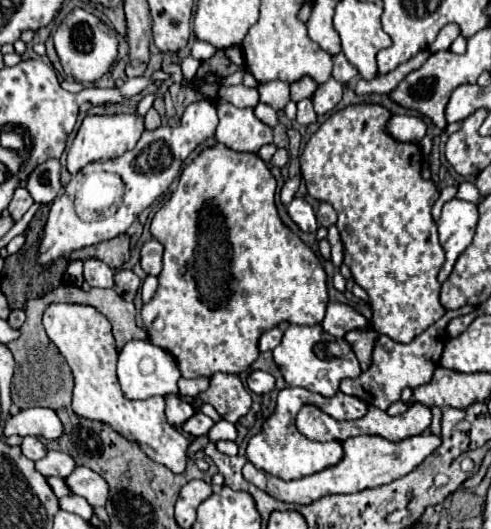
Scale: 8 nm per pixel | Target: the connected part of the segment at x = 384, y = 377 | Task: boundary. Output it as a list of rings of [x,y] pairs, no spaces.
[[[465,305],[465,307],[457,309],[457,311],[447,311],[437,323],[433,323],[433,327],[425,329],[409,345],[397,343],[397,341],[389,339],[387,335],[379,335],[377,341],[375,341],[375,347],[373,347],[373,363],[371,363],[371,367],[361,377],[357,377],[353,381],[347,381],[347,385],[341,385],[341,391],[345,395],[359,397],[367,405],[375,405],[375,407],[385,411],[389,405],[393,405],[395,401],[401,399],[401,391],[405,387],[417,389],[417,387],[421,387],[421,385],[431,381],[433,371],[435,371],[435,367],[437,367],[439,359],[441,359],[441,353],[443,353],[443,347],[445,347],[445,341],[447,341],[447,323],[453,317],[471,313],[473,309],[475,307]]]

